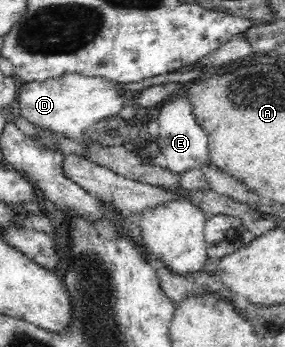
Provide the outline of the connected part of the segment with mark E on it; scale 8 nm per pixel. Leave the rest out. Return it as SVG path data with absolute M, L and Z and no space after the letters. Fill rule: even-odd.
M180 91L172 93L165 100L167 101L161 106L156 119L159 131L154 140L161 163L179 174L185 173L187 169L201 170L203 165L209 165L211 162L207 134L196 122L190 101L185 96L182 97Z

